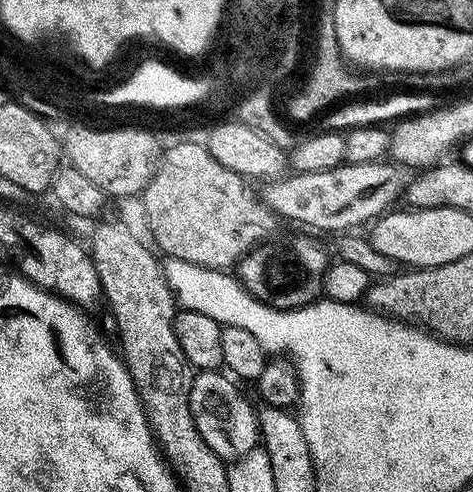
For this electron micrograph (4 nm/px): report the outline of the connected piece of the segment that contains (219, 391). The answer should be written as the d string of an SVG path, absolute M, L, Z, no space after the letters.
M215 369L194 372L190 407L195 427L207 447L225 463L239 460L259 445L257 409L237 388L238 382L224 372Z

